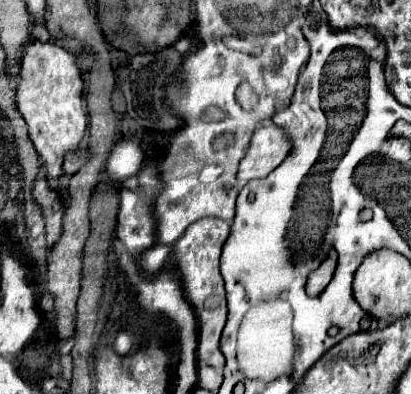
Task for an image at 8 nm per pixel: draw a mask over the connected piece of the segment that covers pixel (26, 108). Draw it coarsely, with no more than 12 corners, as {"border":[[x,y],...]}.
{"border":[[27,45],[17,107],[49,183],[87,129],[75,57]]}

